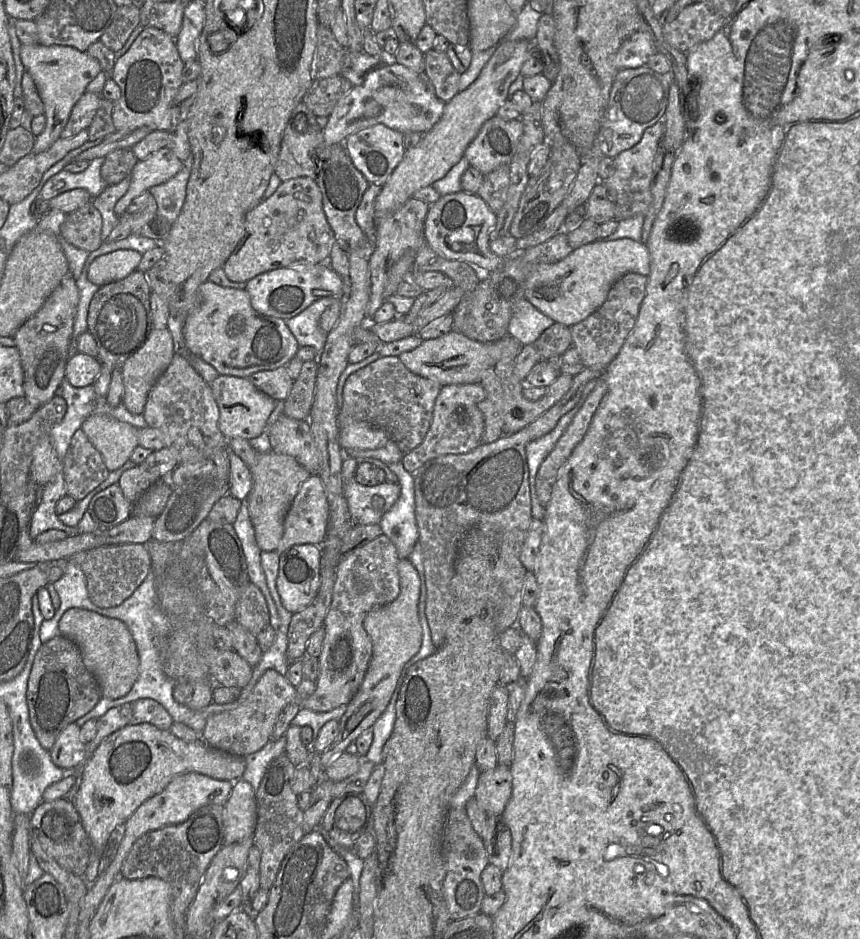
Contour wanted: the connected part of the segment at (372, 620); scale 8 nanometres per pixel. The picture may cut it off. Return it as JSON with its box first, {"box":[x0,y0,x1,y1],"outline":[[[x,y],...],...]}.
{"box":[320,559,422,768],"outline":[[[408,559],[398,563],[400,592],[389,604],[370,610],[364,618],[364,628],[368,633],[373,652],[364,680],[347,705],[345,714],[340,719],[340,729],[334,742],[320,754],[324,768],[343,752],[365,731],[372,728],[376,720],[387,708],[397,685],[404,665],[419,651],[422,641],[422,630],[419,619],[418,604],[421,583],[418,572]]]}

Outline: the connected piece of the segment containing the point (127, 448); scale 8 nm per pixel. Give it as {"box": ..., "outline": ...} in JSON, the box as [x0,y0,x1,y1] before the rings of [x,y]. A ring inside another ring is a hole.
{"box":[82,414,139,471],"outline":[[[105,414],[89,416],[82,430],[100,452],[109,471],[119,469],[138,446],[139,428]]]}

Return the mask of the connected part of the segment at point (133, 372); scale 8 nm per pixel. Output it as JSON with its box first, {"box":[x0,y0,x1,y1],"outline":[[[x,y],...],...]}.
{"box":[121,328,176,415],"outline":[[[154,328],[140,350],[123,364],[121,368],[123,380],[122,403],[130,413],[135,415],[143,414],[150,390],[170,365],[175,353],[176,347],[168,328]]]}

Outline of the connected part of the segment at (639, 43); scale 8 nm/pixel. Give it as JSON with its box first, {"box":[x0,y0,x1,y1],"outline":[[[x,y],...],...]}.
{"box":[615,32,656,70],"outline":[[[636,32],[620,46],[615,57],[615,66],[618,70],[638,68],[646,65],[654,54],[656,48],[650,35],[646,32]]]}

